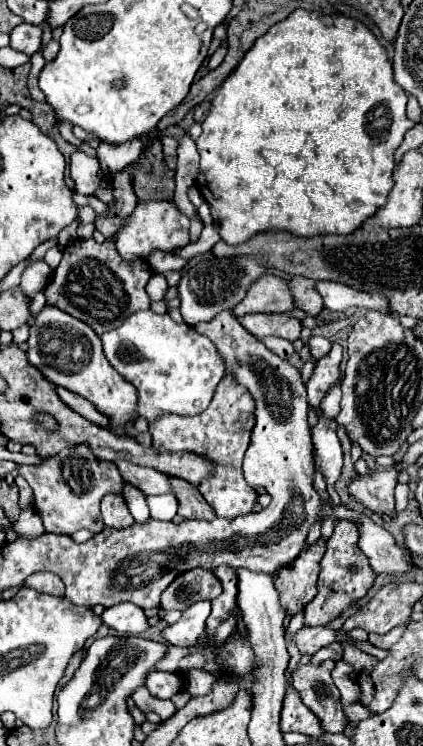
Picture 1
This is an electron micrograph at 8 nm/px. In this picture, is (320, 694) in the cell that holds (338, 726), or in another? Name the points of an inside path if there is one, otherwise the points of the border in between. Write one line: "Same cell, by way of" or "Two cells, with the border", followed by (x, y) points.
Same cell, by way of (326, 724), (331, 715)

